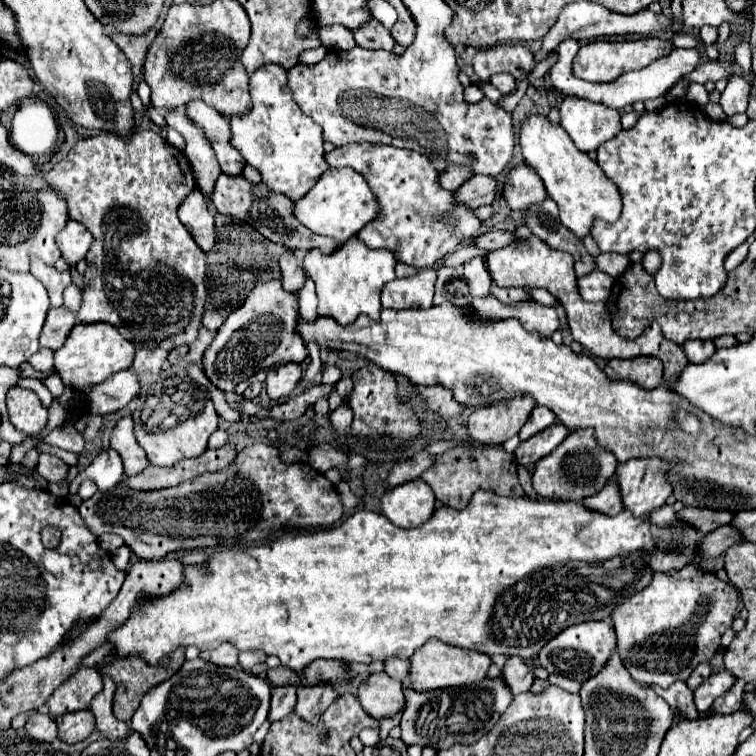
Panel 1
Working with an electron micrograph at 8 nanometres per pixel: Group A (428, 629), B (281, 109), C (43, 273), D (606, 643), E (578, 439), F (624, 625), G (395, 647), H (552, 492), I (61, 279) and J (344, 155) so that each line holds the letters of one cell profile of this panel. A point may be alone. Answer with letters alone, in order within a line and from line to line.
A G
B
C I
D
E H
F
J

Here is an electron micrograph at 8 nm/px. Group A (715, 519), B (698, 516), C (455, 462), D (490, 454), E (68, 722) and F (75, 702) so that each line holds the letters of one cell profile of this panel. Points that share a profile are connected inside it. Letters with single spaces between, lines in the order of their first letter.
A B
C D
E
F

